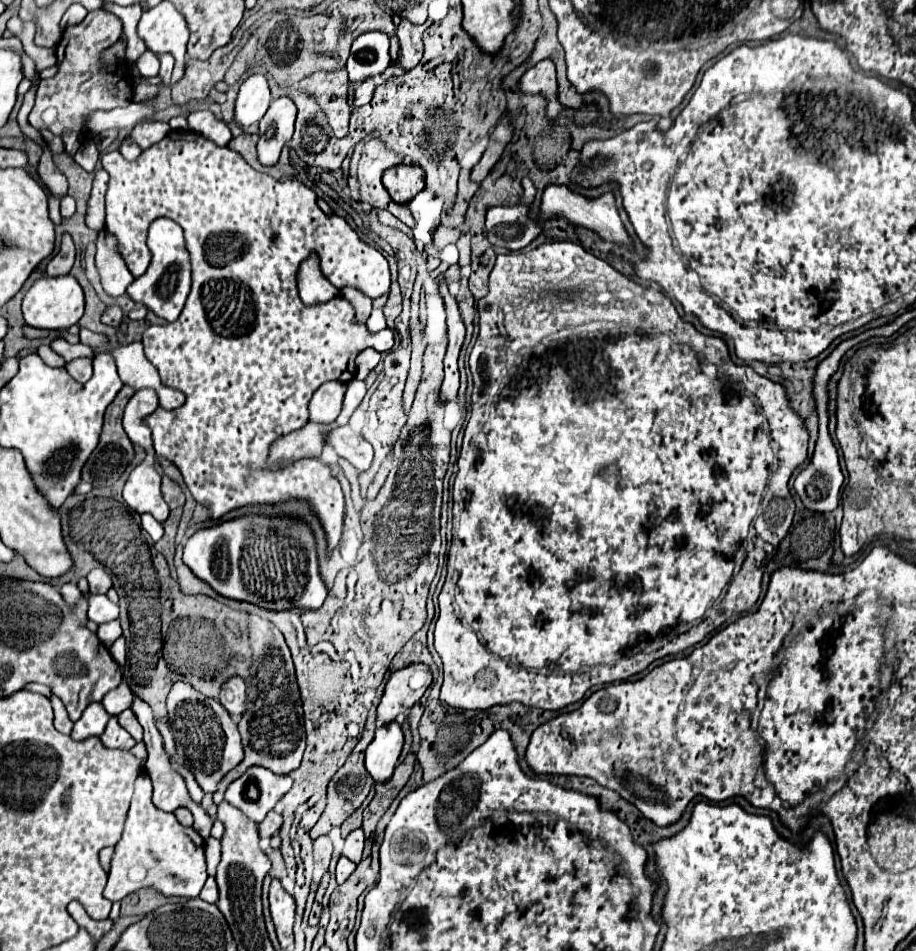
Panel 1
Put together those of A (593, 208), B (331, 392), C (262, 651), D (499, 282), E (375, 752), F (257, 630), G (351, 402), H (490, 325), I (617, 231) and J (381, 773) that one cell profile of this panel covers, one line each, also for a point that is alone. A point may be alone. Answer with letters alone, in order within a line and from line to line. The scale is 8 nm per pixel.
A I
B
C F
D H
E J
G

